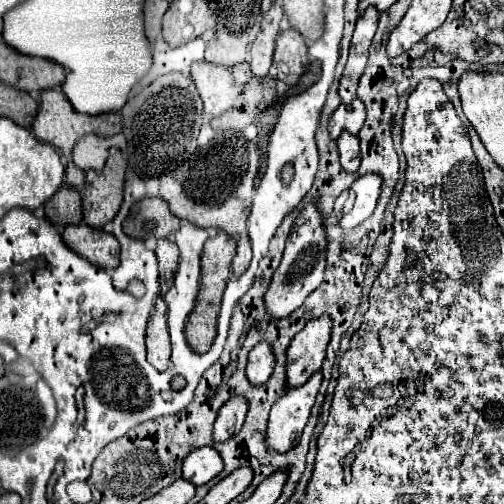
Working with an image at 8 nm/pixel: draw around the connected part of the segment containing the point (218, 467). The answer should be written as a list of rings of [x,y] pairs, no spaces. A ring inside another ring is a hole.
[[[198,447],[182,461],[182,479],[192,485],[204,485],[222,471],[222,459],[214,447]]]

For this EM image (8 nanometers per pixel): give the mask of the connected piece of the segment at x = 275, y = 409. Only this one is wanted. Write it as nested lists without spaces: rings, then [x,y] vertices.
[[[314,373],[306,385],[288,391],[272,405],[266,429],[266,445],[270,449],[276,453],[286,453],[298,445],[302,429],[310,417],[320,381],[322,373]]]

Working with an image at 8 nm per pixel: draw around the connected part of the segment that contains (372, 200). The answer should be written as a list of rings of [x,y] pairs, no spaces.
[[[368,173],[364,177],[358,177],[344,193],[340,193],[334,203],[336,225],[340,229],[354,229],[362,221],[366,221],[376,207],[380,185],[380,175]]]

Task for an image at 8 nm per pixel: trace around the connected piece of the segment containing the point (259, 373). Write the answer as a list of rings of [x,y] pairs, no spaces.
[[[260,343],[258,347],[254,347],[248,355],[248,365],[246,365],[246,377],[252,385],[262,385],[274,367],[274,355],[270,345]]]

